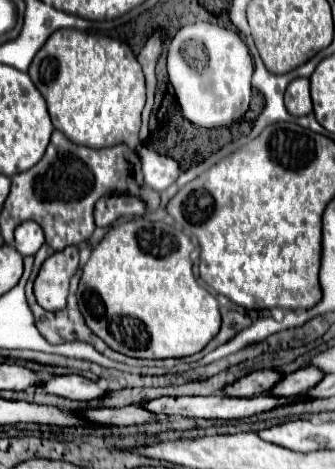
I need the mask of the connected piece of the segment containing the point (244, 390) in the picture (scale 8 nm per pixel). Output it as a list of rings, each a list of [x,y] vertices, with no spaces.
[[[264,369],[264,371],[254,371],[242,379],[238,379],[234,385],[228,385],[224,389],[226,395],[230,397],[252,397],[252,395],[262,395],[268,393],[280,379],[284,377],[284,373],[276,371],[276,369]]]

